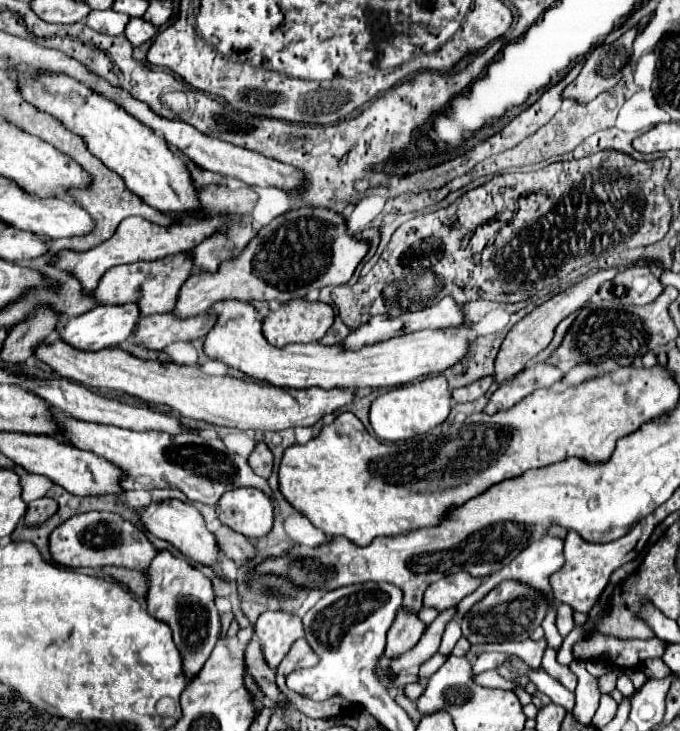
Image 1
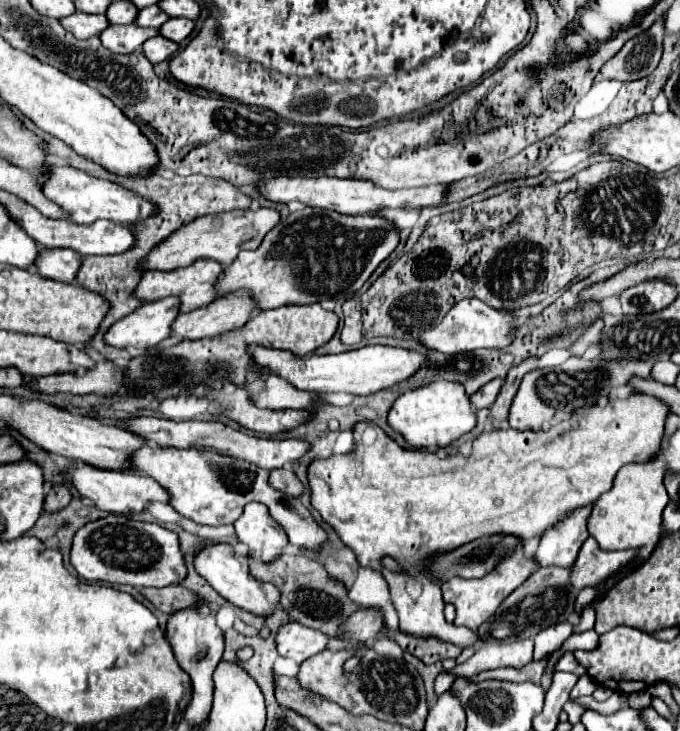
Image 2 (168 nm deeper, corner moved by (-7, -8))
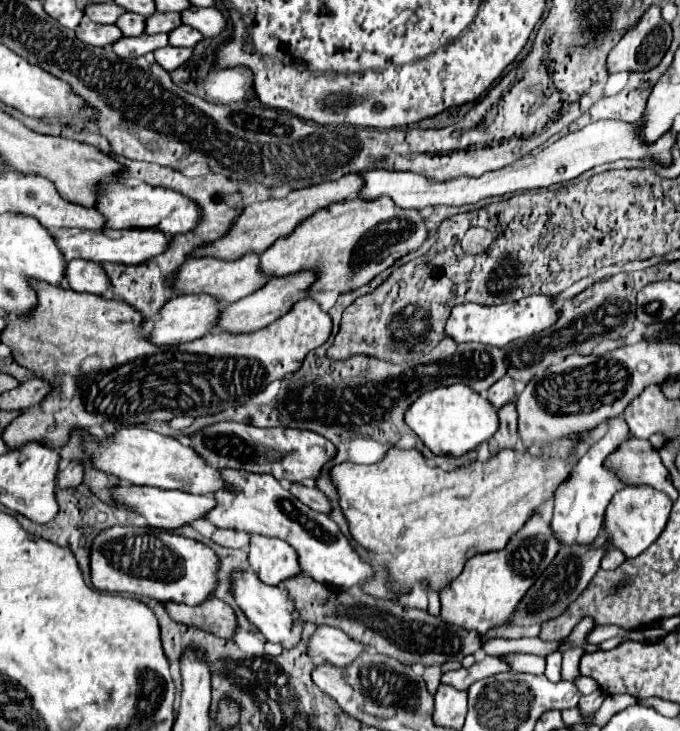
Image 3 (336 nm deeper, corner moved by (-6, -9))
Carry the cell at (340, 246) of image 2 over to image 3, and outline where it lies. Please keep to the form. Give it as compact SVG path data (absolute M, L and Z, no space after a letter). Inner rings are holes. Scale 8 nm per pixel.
M359 197L345 199L345 201L333 203L331 207L325 207L323 211L317 211L311 219L305 219L303 223L299 223L299 227L289 237L279 239L273 247L269 247L265 253L261 253L261 269L273 277L291 275L301 269L313 269L319 273L319 279L311 287L313 293L319 293L319 291L345 293L345 291L351 291L351 289L357 289L357 287L369 283L375 275L389 269L397 259L419 249L423 245L423 241L427 239L427 235L429 235L429 229L417 209L395 207L395 203L387 197L379 197L379 199L371 199L371 201L363 201Z

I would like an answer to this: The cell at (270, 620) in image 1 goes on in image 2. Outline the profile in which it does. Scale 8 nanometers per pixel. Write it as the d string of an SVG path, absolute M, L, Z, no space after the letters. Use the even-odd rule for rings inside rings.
M294 620L282 624L276 630L276 650L282 658L292 658L294 662L302 664L306 658L326 650L328 636L306 628L302 624L296 624Z

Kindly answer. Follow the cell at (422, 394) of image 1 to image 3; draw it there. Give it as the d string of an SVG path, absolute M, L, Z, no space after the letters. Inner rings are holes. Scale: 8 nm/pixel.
M463 383L423 393L409 407L405 421L433 455L449 457L461 457L467 451L477 449L483 441L489 441L499 429L499 417L495 407L487 399L483 399L477 391L471 391L471 387Z

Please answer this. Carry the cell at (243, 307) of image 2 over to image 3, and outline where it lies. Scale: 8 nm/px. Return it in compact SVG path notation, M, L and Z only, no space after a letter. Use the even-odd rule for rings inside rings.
M299 271L293 275L285 275L285 277L273 277L263 289L227 305L221 313L219 327L229 333L251 333L261 327L267 327L269 323L279 319L279 315L285 315L295 305L295 301L301 301L307 297L307 291L315 283L315 277L317 275L313 271Z

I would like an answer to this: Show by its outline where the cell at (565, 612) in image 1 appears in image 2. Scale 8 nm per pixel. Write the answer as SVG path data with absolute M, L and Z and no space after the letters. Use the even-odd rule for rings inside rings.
M560 622L556 626L550 626L546 630L542 630L536 638L534 638L534 660L542 660L544 656L552 654L554 650L558 650L562 646L562 642L572 634L574 626L572 622Z

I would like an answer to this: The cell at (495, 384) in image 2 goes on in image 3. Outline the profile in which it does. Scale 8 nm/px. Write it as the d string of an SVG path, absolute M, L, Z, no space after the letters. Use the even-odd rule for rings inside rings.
M503 377L495 383L495 387L489 389L489 401L493 407L503 407L507 403L515 401L515 387L513 387L513 379L511 377Z

